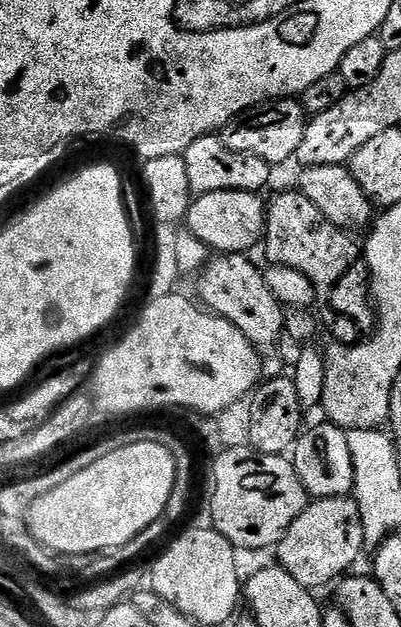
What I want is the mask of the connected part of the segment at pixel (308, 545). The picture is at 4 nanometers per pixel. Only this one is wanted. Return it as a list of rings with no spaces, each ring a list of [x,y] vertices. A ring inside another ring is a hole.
[[[354,496],[321,497],[312,500],[305,511],[293,519],[293,527],[279,540],[277,561],[301,587],[319,591],[322,585],[338,582],[354,570],[351,568],[365,553],[364,539],[361,510]]]

